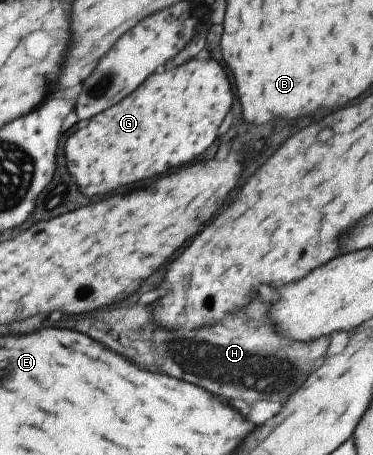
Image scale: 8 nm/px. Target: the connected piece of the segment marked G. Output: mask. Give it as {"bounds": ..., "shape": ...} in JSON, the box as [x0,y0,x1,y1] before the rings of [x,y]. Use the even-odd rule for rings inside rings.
{"bounds":[64,59,233,197],"shape":[[[190,59],[169,71],[153,73],[129,97],[125,97],[115,107],[95,115],[87,127],[75,131],[67,139],[64,143],[67,169],[75,177],[81,193],[89,197],[107,195],[111,191],[117,191],[119,187],[163,175],[169,169],[195,161],[199,155],[207,151],[207,147],[215,143],[219,135],[219,125],[223,123],[223,117],[227,117],[231,103],[233,103],[233,93],[229,77],[225,69],[213,59],[203,59],[203,61]]]}

